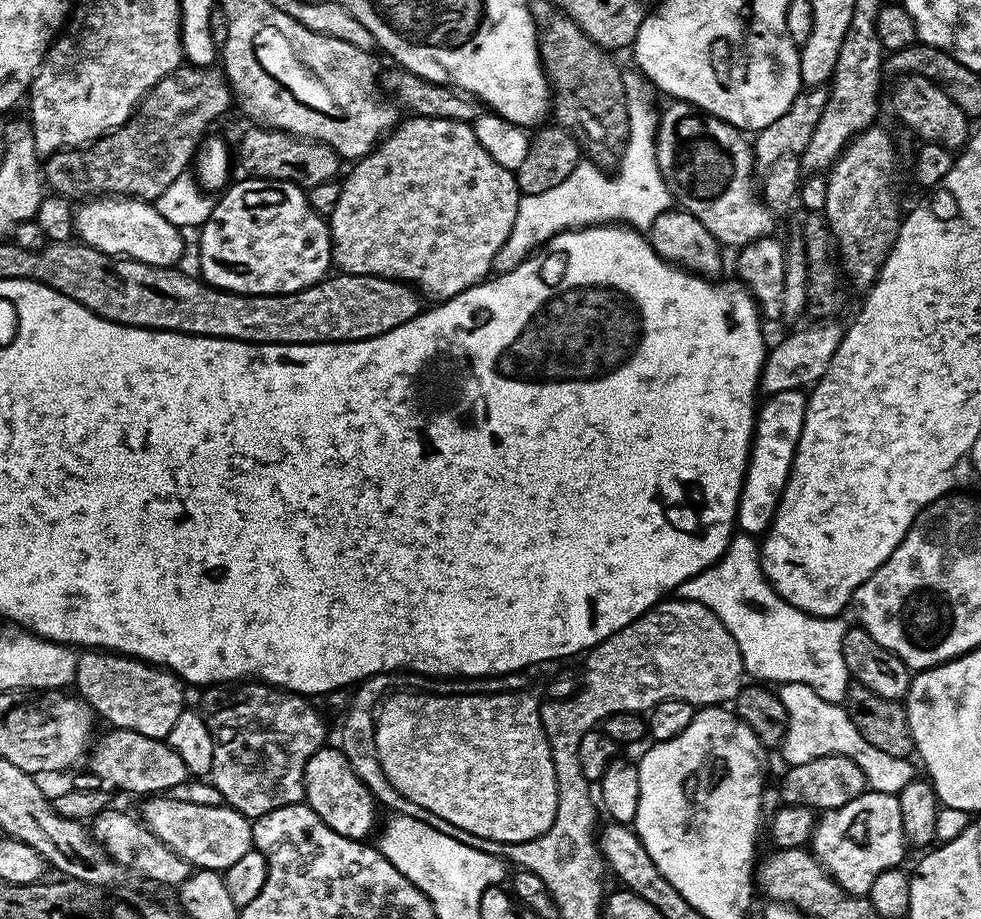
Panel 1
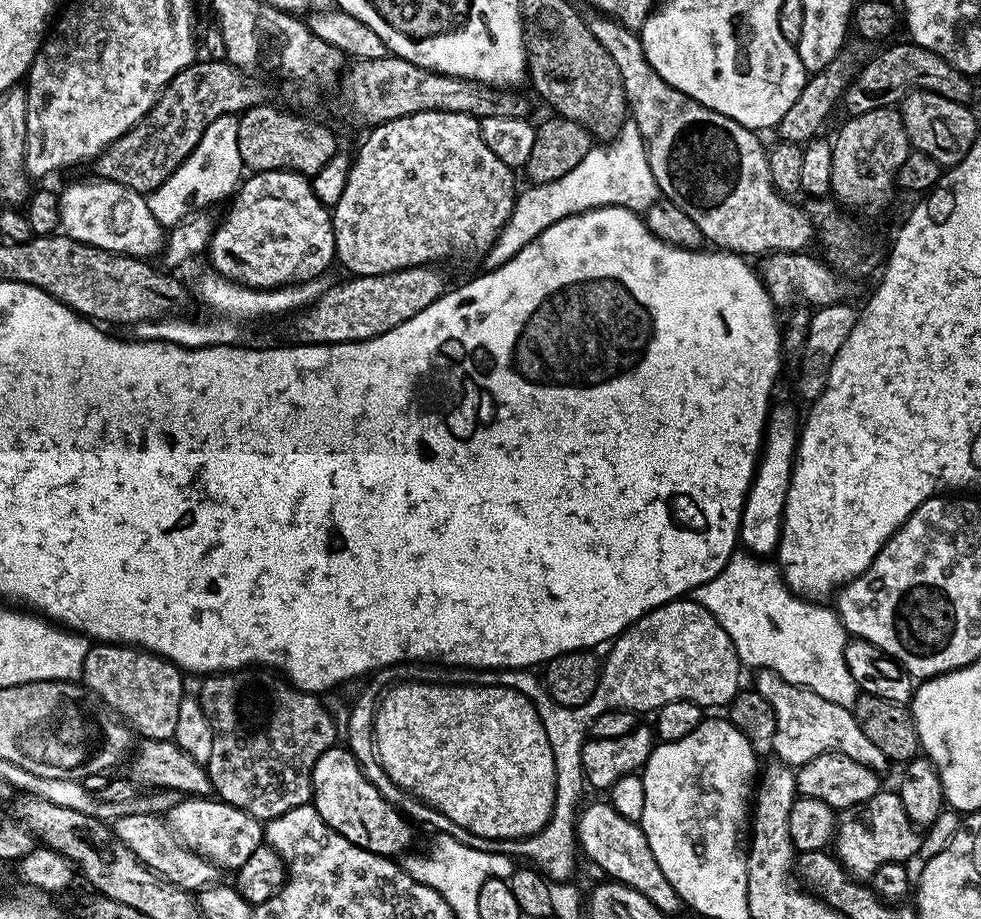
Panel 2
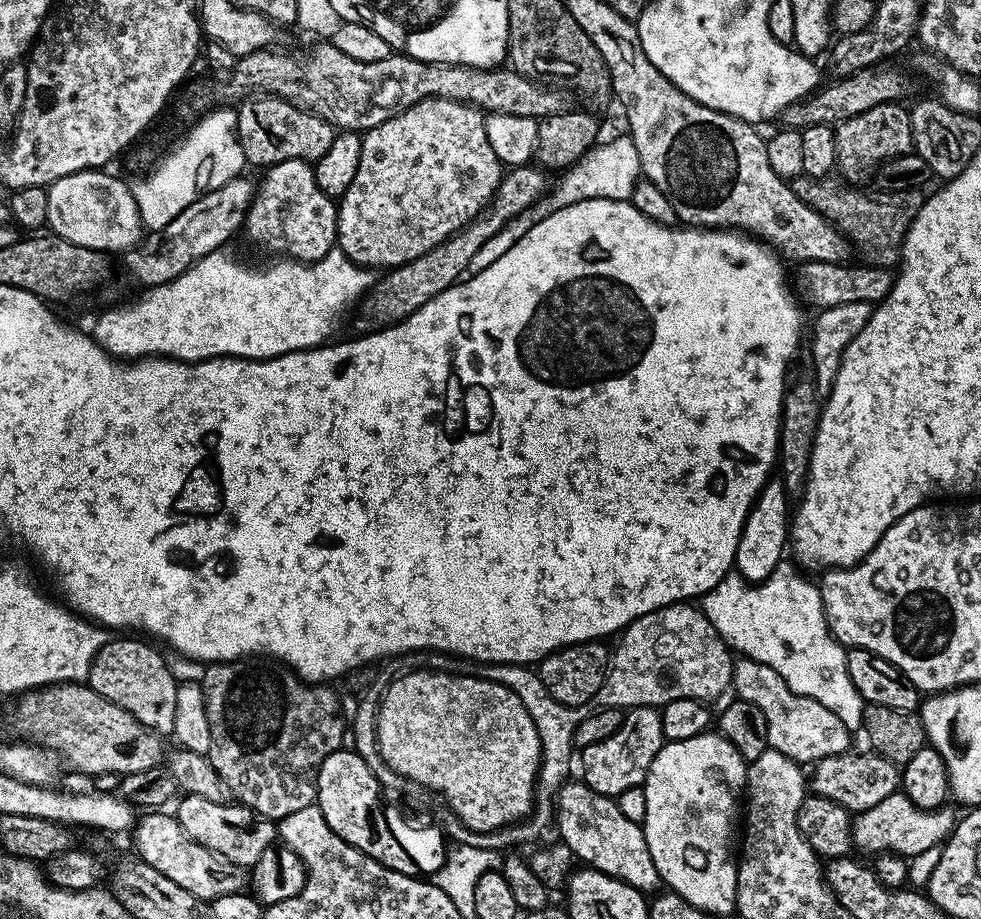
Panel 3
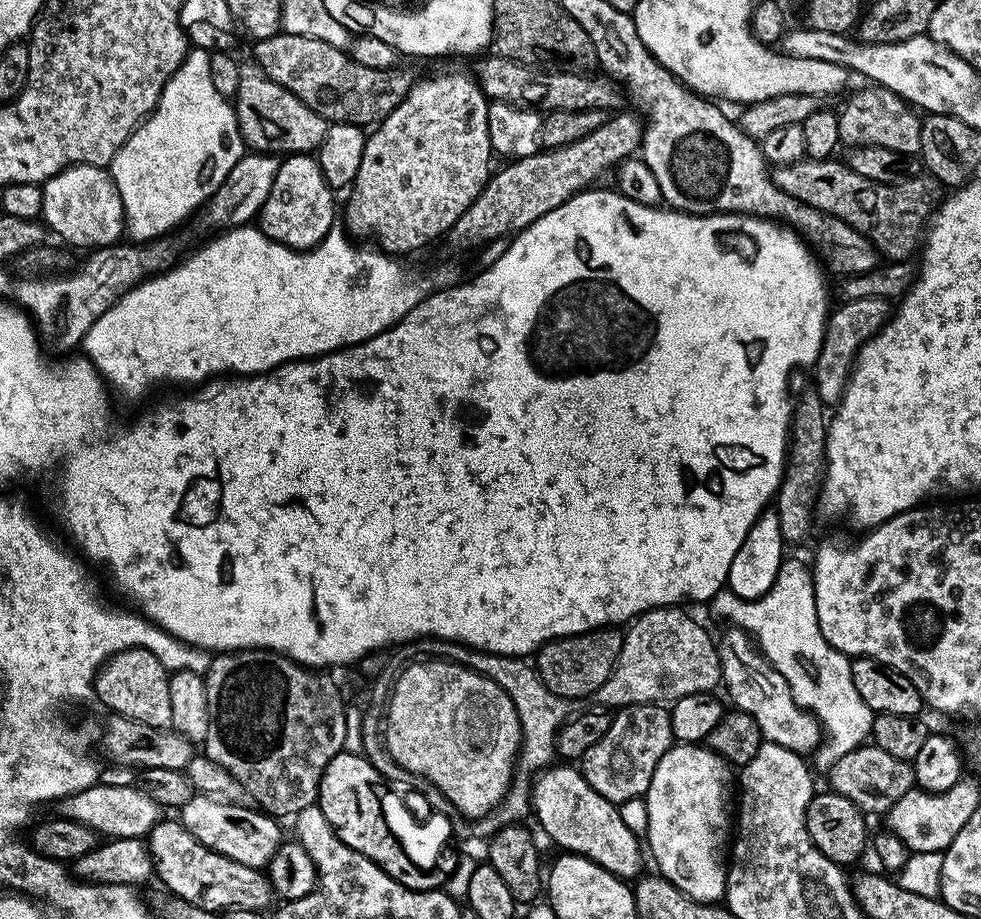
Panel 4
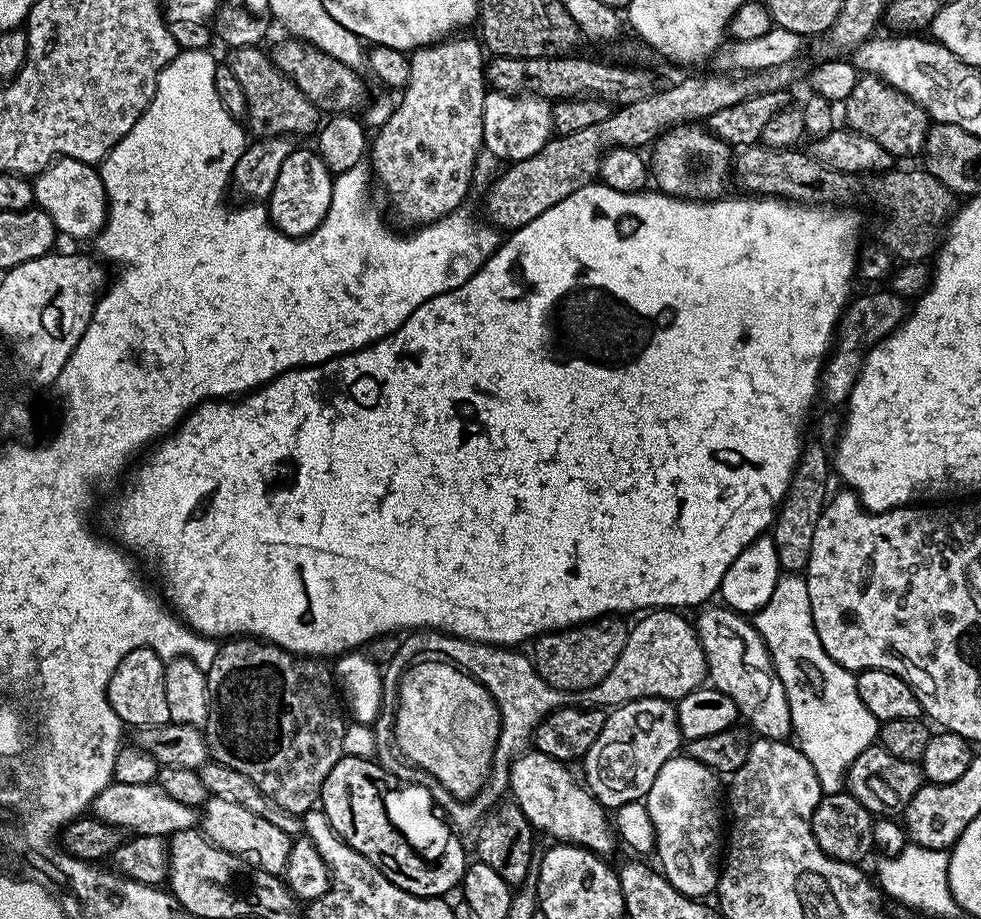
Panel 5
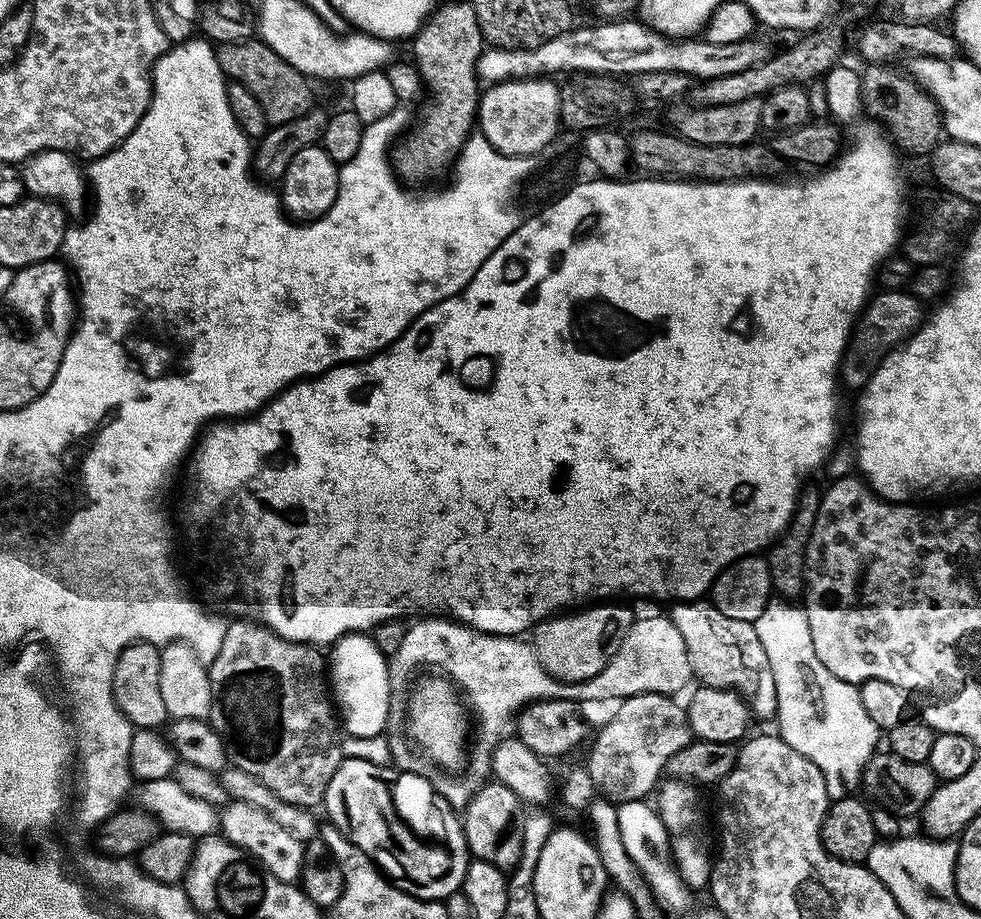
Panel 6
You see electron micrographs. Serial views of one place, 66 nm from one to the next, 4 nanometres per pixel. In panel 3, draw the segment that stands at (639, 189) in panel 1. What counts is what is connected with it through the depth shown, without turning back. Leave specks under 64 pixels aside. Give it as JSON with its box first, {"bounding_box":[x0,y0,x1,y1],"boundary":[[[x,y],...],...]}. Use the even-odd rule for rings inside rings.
{"bounding_box":[468,134,642,272],"boundary":[[[621,134],[617,140],[612,140],[609,144],[604,143],[597,143],[591,152],[588,152],[581,160],[576,161],[568,168],[561,175],[564,177],[557,184],[555,181],[547,195],[537,200],[527,212],[523,212],[522,215],[511,220],[501,232],[494,234],[494,238],[490,238],[490,242],[482,242],[478,254],[474,254],[474,258],[470,258],[468,272],[481,272],[486,270],[486,266],[498,262],[498,258],[502,258],[506,254],[506,250],[510,250],[510,246],[514,246],[514,242],[518,242],[518,238],[522,238],[526,234],[526,230],[530,230],[534,224],[542,218],[546,218],[551,212],[557,212],[559,208],[594,198],[628,200],[637,181],[642,176],[638,150],[634,146],[632,137],[627,134]]]}

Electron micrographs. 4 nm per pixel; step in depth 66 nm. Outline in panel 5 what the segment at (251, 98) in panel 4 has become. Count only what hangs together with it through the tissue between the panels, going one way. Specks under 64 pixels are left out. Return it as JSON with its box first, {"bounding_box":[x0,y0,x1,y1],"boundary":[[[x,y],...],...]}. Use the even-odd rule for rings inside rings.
{"bounding_box":[226,46,322,138],"boundary":[[[260,46],[247,48],[231,49],[230,57],[227,58],[226,64],[234,72],[235,78],[245,91],[246,102],[248,103],[248,114],[246,117],[247,127],[252,127],[251,135],[256,138],[265,136],[287,136],[289,138],[297,138],[296,136],[304,136],[315,133],[322,123],[322,113],[319,108],[314,106],[314,102],[310,102],[310,98],[306,98],[306,94],[302,94],[302,90],[298,90],[298,86],[294,86],[294,82],[286,74],[282,74],[274,66],[271,55]]]}

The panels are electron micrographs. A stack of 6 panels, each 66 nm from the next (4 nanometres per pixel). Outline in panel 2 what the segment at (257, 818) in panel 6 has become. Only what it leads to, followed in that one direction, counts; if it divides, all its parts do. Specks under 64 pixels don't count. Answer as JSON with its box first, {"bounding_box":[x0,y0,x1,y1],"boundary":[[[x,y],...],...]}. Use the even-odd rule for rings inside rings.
{"bounding_box":[166,798,265,870],"boundary":[[[185,798],[166,813],[166,819],[172,833],[187,848],[224,870],[240,868],[265,843],[265,825],[261,821],[219,798]]]}

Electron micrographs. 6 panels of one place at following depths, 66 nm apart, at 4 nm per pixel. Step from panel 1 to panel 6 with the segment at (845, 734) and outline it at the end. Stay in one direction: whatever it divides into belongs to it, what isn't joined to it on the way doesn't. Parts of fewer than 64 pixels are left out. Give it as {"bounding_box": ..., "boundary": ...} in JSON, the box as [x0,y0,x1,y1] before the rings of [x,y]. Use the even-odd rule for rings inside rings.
{"bounding_box":[671,602,776,721],"boundary":[[[676,602],[671,608],[674,626],[678,626],[682,642],[686,642],[686,654],[690,654],[693,677],[709,688],[730,688],[739,692],[748,701],[755,719],[757,716],[771,721],[776,714],[774,670],[770,670],[770,658],[766,650],[762,650],[762,642],[758,642],[755,623],[726,618],[726,614],[710,602]]]}

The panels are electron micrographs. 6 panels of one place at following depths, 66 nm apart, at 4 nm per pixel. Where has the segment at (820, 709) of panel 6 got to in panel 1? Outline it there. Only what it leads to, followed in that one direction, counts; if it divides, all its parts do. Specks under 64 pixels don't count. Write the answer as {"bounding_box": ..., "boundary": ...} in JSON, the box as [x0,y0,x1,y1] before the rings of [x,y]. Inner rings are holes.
{"bounding_box":[676,535,850,705],"boundary":[[[733,535],[724,557],[706,570],[686,578],[676,588],[681,600],[698,602],[713,612],[738,642],[745,673],[760,682],[773,685],[802,682],[818,694],[818,698],[843,705],[850,677],[842,658],[842,638],[846,627],[840,618],[809,616],[790,606],[772,588],[760,565],[757,537]]]}

